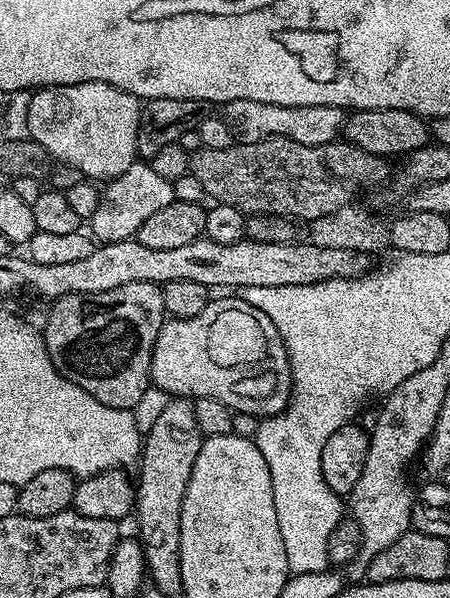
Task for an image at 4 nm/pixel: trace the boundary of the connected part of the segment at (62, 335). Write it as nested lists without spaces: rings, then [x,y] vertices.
[[[124,283],[124,287],[112,287],[112,291],[100,291],[94,295],[80,294],[64,295],[57,298],[53,302],[54,305],[50,309],[50,314],[46,317],[46,329],[41,330],[42,337],[46,340],[46,350],[52,359],[52,363],[56,367],[56,371],[60,375],[64,375],[64,379],[68,379],[72,383],[76,383],[76,387],[80,387],[84,391],[88,391],[88,395],[92,395],[92,399],[100,399],[100,403],[104,403],[108,407],[116,407],[117,409],[137,410],[137,405],[146,397],[146,388],[151,388],[150,364],[152,363],[152,351],[154,350],[154,340],[158,338],[158,332],[164,320],[166,308],[162,302],[162,286],[153,285],[152,283]]]

